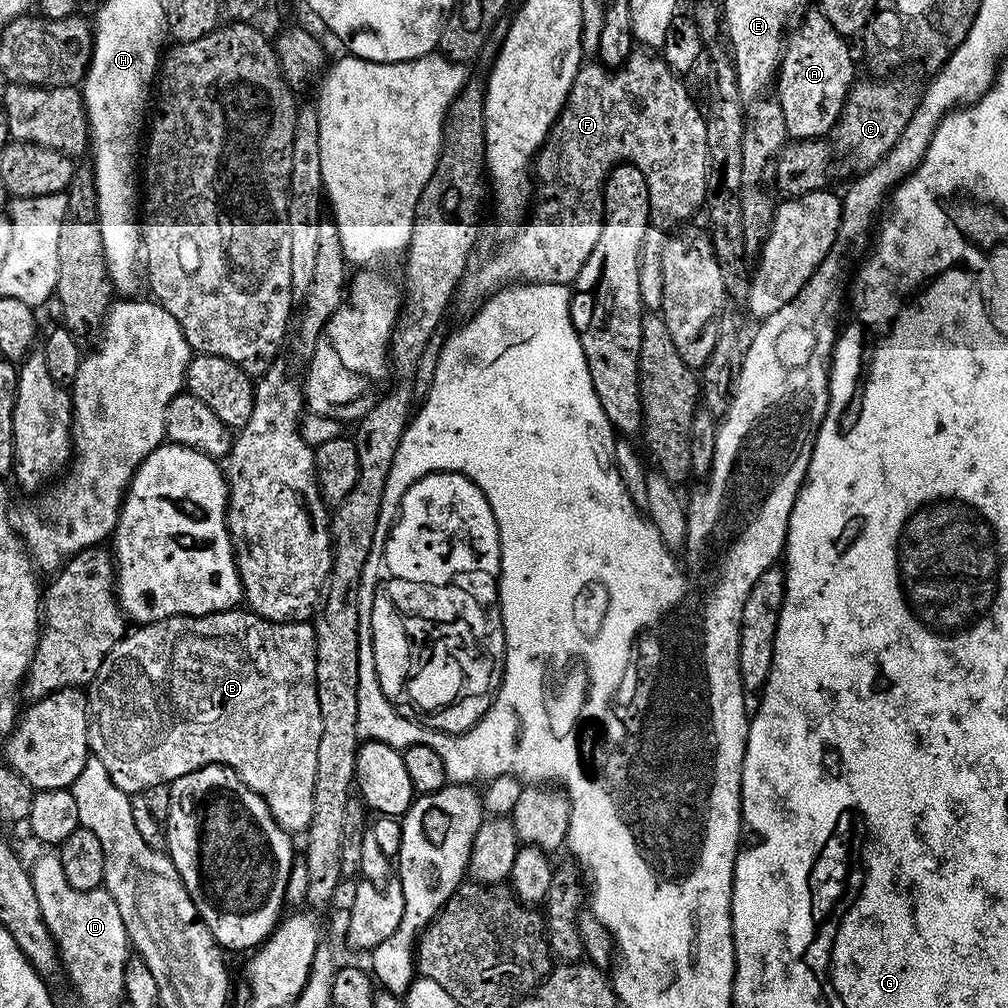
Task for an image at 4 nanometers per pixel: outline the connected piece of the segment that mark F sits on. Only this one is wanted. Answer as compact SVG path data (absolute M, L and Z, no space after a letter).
M644 50L633 52L631 58L624 63L624 67L617 68L615 71L609 70L596 62L585 63L584 67L580 69L578 78L574 82L572 93L566 102L566 106L562 110L562 114L558 118L558 122L552 128L551 134L548 135L548 140L544 143L543 148L540 149L539 156L537 156L534 161L534 180L538 185L534 192L534 200L536 203L534 212L540 215L540 220L534 221L533 224L525 223L523 225L523 227L525 226L524 233L522 233L517 240L510 241L477 276L475 276L475 274L469 275L467 279L463 281L462 287L458 292L458 308L460 304L462 311L468 312L467 314L475 313L481 301L499 292L501 288L511 285L513 282L519 282L521 284L575 285L578 274L582 274L582 266L586 266L586 262L590 262L590 254L594 254L594 246L598 246L598 238L602 238L602 230L604 229L604 186L608 182L608 173L623 163L633 164L635 168L642 170L642 174L646 174L646 182L650 186L652 219L655 227L658 226L662 231L669 231L668 233L671 233L673 230L679 229L685 222L688 222L683 222L683 220L690 219L698 210L700 212L701 209L705 207L705 200L707 198L707 122L701 106L699 108L699 106L688 97L688 92L684 89L683 83L685 83L685 81L671 72L664 59L659 55L649 54Z

